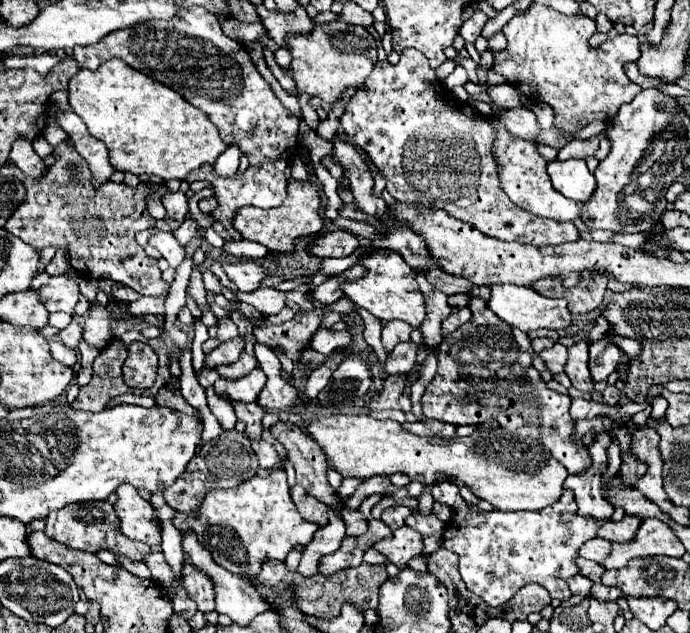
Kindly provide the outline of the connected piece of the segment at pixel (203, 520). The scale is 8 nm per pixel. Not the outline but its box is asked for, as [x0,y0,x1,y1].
[173,470,317,576]

